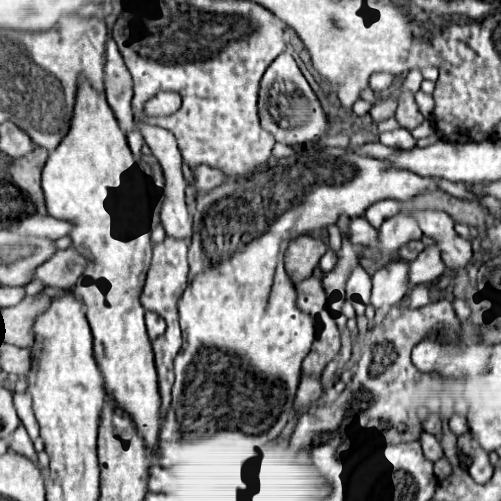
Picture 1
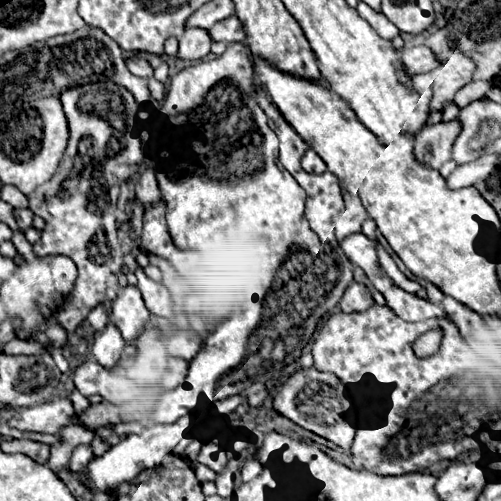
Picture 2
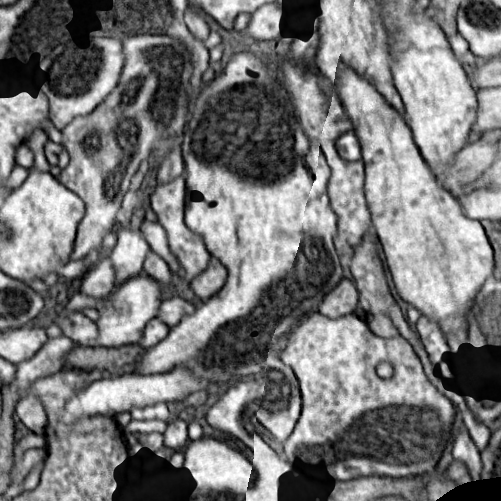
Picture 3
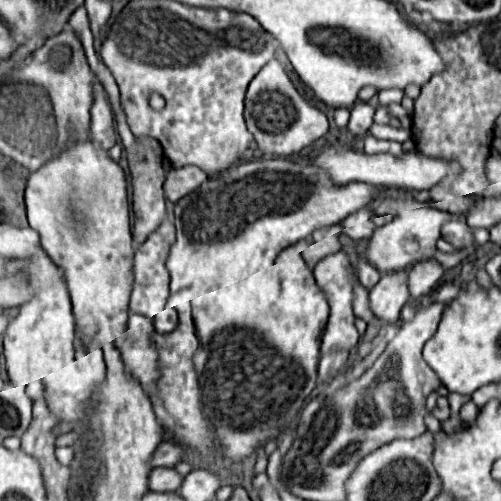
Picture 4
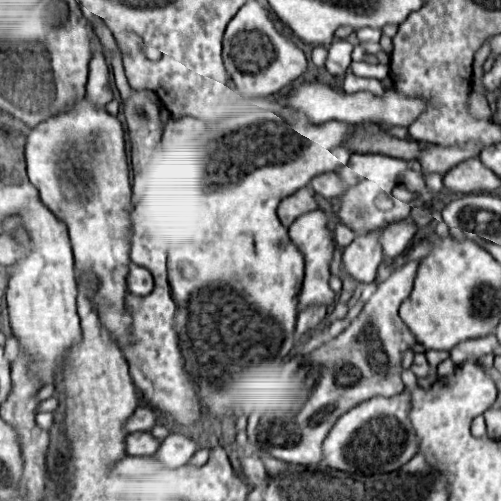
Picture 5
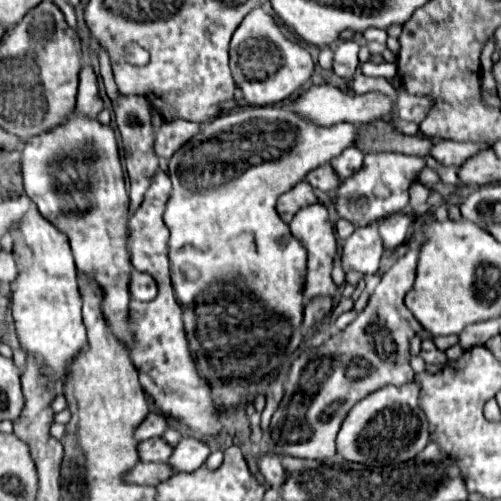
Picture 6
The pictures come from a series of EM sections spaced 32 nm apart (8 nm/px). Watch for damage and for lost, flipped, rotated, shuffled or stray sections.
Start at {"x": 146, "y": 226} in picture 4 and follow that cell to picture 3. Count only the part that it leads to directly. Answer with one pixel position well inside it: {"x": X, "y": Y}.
{"x": 375, "y": 298}

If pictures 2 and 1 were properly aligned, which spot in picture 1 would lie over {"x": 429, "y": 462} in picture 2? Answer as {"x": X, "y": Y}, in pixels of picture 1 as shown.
{"x": 224, "y": 0}

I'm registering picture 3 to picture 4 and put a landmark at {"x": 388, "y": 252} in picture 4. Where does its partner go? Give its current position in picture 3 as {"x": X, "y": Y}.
{"x": 142, "y": 293}

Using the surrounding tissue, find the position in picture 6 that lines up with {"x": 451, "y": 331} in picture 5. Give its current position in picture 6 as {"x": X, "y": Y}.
{"x": 457, "y": 316}

